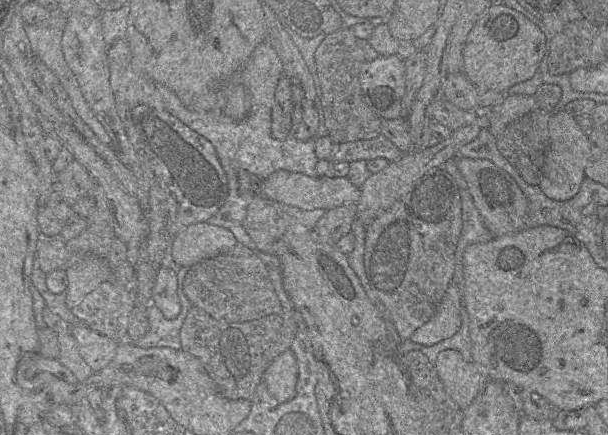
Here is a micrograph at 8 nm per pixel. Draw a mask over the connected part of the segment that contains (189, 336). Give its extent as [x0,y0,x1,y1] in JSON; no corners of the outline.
[180,306,297,400]

